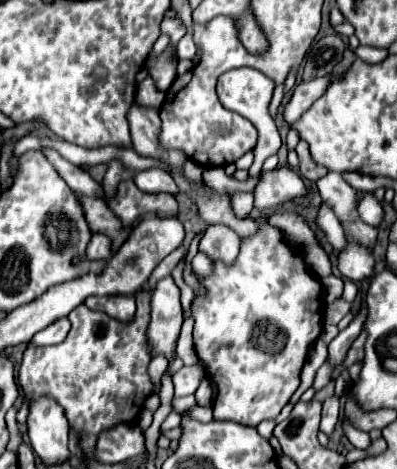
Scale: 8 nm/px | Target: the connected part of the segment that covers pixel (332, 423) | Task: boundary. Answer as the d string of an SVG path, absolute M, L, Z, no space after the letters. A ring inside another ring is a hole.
M332 395L324 401L324 409L322 409L322 423L320 423L320 429L330 435L334 431L334 427L338 425L340 421L340 399L338 395Z

